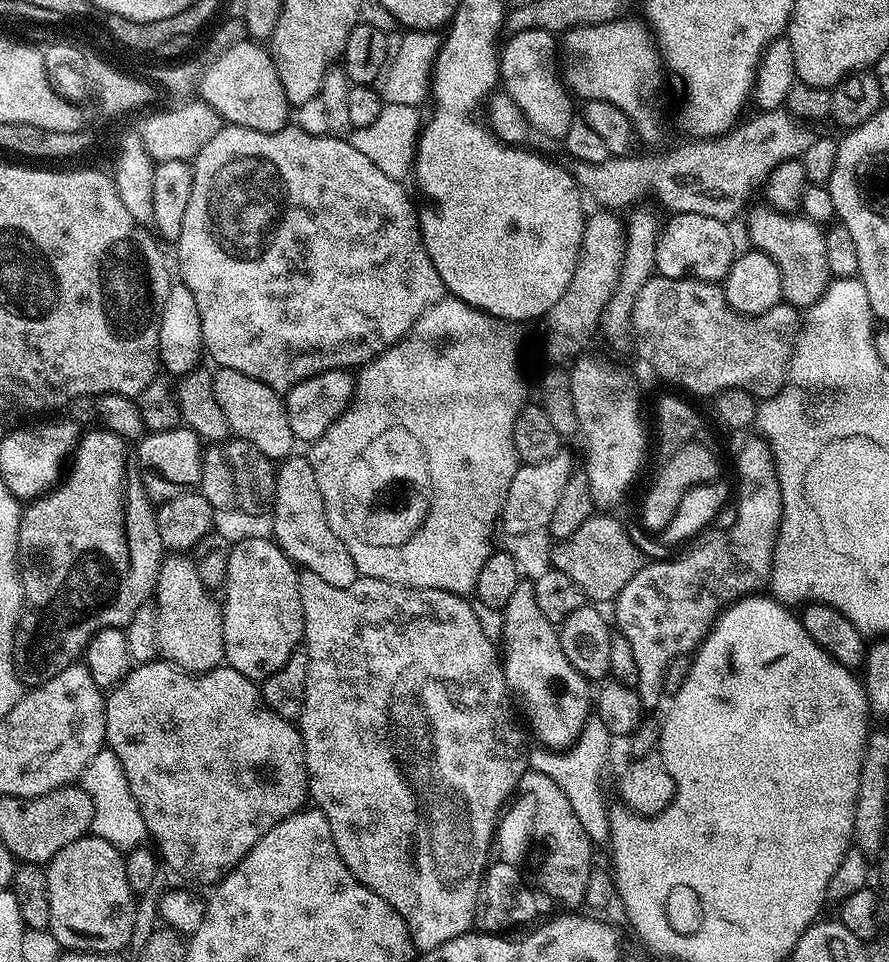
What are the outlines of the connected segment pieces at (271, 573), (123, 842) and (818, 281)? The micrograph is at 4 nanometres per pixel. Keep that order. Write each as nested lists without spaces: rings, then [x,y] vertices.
[[[248,536],[232,544],[222,585],[224,659],[227,667],[257,682],[286,666],[304,638],[298,569],[275,539],[265,536]]]
[[[106,746],[100,749],[84,768],[82,787],[94,802],[94,818],[91,831],[115,848],[131,850],[145,843],[148,831],[146,822],[142,822],[142,810],[138,810],[138,802],[134,802],[134,794],[130,794],[130,782],[126,782],[126,770],[122,770],[122,762],[118,762],[118,754],[114,754]]]
[[[769,206],[762,208],[749,207],[748,214],[748,240],[753,249],[758,252],[765,252],[776,265],[782,278],[782,300],[785,304],[791,304],[797,310],[807,310],[814,302],[822,298],[830,283],[830,273],[826,266],[826,244],[824,228],[813,220],[808,220],[803,214],[791,212],[779,212],[778,209]]]

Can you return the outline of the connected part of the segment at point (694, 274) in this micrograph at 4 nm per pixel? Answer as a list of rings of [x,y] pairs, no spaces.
[[[675,213],[672,221],[665,223],[656,251],[656,272],[675,280],[702,280],[723,282],[730,266],[736,260],[738,247],[732,241],[732,232],[727,223],[718,218],[706,218],[706,214]]]

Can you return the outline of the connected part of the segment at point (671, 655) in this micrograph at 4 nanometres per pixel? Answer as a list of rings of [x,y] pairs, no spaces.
[[[762,438],[756,440],[748,440],[740,448],[740,453],[736,456],[736,488],[734,484],[734,502],[736,498],[736,517],[732,520],[732,525],[725,532],[717,534],[713,540],[708,540],[705,544],[700,544],[697,548],[692,548],[689,552],[684,552],[681,556],[676,556],[673,560],[660,560],[657,564],[652,562],[645,563],[644,567],[638,570],[638,574],[634,574],[634,578],[630,578],[630,582],[626,582],[626,586],[622,586],[622,590],[616,595],[614,607],[616,607],[616,620],[614,616],[614,624],[618,629],[619,635],[626,638],[626,642],[630,642],[630,647],[634,653],[634,663],[638,666],[638,682],[634,685],[638,698],[642,702],[645,710],[656,710],[660,704],[660,699],[666,696],[664,687],[662,686],[662,678],[666,674],[666,666],[670,666],[670,662],[679,656],[688,656],[695,653],[700,647],[701,640],[707,636],[708,631],[716,622],[716,617],[732,604],[735,600],[740,600],[744,596],[751,596],[759,593],[765,587],[772,573],[772,559],[774,558],[774,546],[778,538],[778,530],[780,529],[780,518],[782,516],[782,496],[780,487],[778,486],[778,476],[776,467],[772,461],[772,451],[768,449],[768,444]]]

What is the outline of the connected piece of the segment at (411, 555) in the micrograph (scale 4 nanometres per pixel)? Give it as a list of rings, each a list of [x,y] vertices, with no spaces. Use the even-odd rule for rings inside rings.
[[[445,298],[445,299],[443,299],[443,300],[440,300],[440,301],[439,301],[439,302],[437,302],[437,304],[435,304],[435,305],[434,305],[434,306],[430,306],[430,310],[426,310],[426,314],[422,314],[422,318],[418,318],[418,322],[417,322],[417,323],[416,323],[416,324],[415,324],[415,326],[414,326],[414,327],[413,327],[413,328],[412,328],[412,331],[411,331],[411,333],[410,333],[410,340],[413,340],[413,342],[414,342],[414,343],[416,343],[416,344],[424,344],[424,352],[404,352],[404,351],[406,351],[406,350],[407,350],[407,348],[408,348],[408,343],[409,343],[409,341],[408,341],[408,340],[407,340],[407,339],[402,339],[402,340],[400,340],[400,341],[399,341],[399,342],[398,342],[398,343],[396,343],[396,346],[395,346],[395,348],[388,348],[388,349],[387,349],[387,350],[385,350],[385,352],[384,352],[384,353],[382,353],[382,355],[380,355],[380,356],[378,356],[378,357],[376,357],[376,359],[374,359],[374,360],[369,360],[369,361],[368,361],[368,363],[367,363],[367,364],[365,364],[365,365],[363,365],[363,367],[361,367],[361,368],[360,368],[360,369],[359,369],[359,372],[360,372],[360,376],[359,376],[359,372],[358,372],[358,383],[357,383],[357,385],[356,385],[356,395],[355,395],[355,397],[354,397],[354,399],[353,399],[353,401],[352,401],[352,405],[351,405],[351,406],[350,406],[350,407],[348,407],[348,408],[347,408],[347,409],[346,409],[346,411],[344,411],[344,413],[342,413],[342,414],[341,414],[341,416],[339,416],[339,417],[338,417],[338,419],[337,419],[337,420],[336,420],[336,421],[334,421],[334,422],[333,422],[333,424],[332,424],[332,425],[331,425],[331,426],[330,426],[330,430],[326,430],[326,434],[322,434],[322,438],[318,438],[318,439],[317,439],[317,440],[314,440],[314,441],[311,441],[311,444],[310,444],[310,447],[309,447],[309,448],[312,448],[312,449],[310,449],[310,450],[308,450],[308,449],[307,449],[307,452],[306,452],[306,455],[307,455],[307,458],[308,458],[308,461],[309,461],[309,462],[310,462],[310,466],[314,466],[314,478],[318,478],[318,490],[322,490],[322,502],[323,502],[323,503],[324,503],[324,509],[325,509],[325,510],[326,510],[326,518],[327,518],[327,519],[328,519],[328,521],[329,521],[329,522],[330,522],[330,530],[334,530],[334,534],[338,534],[338,538],[342,538],[342,542],[343,542],[343,543],[344,543],[344,545],[345,545],[345,546],[346,546],[346,550],[350,550],[350,558],[354,558],[354,566],[355,566],[355,567],[356,567],[356,571],[357,571],[357,573],[359,573],[359,575],[362,575],[362,576],[369,576],[369,577],[370,577],[370,578],[382,578],[382,579],[383,579],[383,580],[385,580],[385,581],[386,581],[386,582],[394,582],[394,583],[395,583],[395,584],[401,584],[401,585],[402,585],[402,586],[410,586],[410,587],[411,587],[411,588],[433,588],[433,589],[434,589],[434,590],[446,590],[446,591],[447,591],[447,592],[453,592],[453,593],[454,593],[454,594],[455,594],[455,596],[462,596],[462,597],[467,597],[467,596],[468,596],[468,595],[469,595],[469,594],[472,594],[472,593],[475,593],[475,590],[476,590],[476,583],[477,583],[477,582],[478,582],[478,573],[480,573],[480,571],[482,571],[482,562],[486,562],[486,558],[487,558],[487,557],[488,557],[488,556],[489,556],[489,554],[490,554],[490,547],[489,547],[489,548],[488,548],[488,539],[489,539],[489,538],[490,538],[490,536],[491,536],[491,534],[492,534],[492,527],[493,527],[493,528],[494,528],[494,529],[495,529],[495,528],[496,528],[496,527],[497,527],[497,524],[498,524],[498,521],[499,521],[499,518],[500,518],[500,511],[501,511],[501,510],[502,510],[502,506],[503,506],[503,505],[504,505],[504,499],[505,499],[505,498],[506,498],[506,494],[507,494],[507,493],[508,493],[508,491],[509,491],[509,490],[510,490],[510,482],[514,482],[514,474],[515,474],[515,473],[516,473],[516,471],[518,471],[518,469],[520,469],[520,466],[521,466],[521,463],[520,463],[520,459],[519,459],[519,458],[518,458],[518,454],[517,454],[517,453],[516,453],[516,451],[515,451],[515,450],[514,450],[514,422],[515,422],[515,421],[516,421],[516,419],[517,419],[517,418],[518,418],[518,414],[519,414],[519,413],[520,413],[520,412],[521,412],[521,410],[522,410],[522,409],[524,409],[524,405],[525,405],[525,403],[526,403],[526,397],[524,397],[524,376],[523,376],[523,374],[522,374],[522,373],[520,373],[520,332],[519,332],[519,330],[518,330],[518,329],[516,329],[516,328],[519,328],[519,327],[517,327],[517,325],[516,325],[516,324],[515,324],[515,323],[512,323],[512,322],[509,322],[509,321],[507,321],[507,320],[499,320],[499,318],[497,318],[497,316],[487,316],[487,314],[486,314],[486,313],[484,313],[484,312],[479,312],[479,311],[478,311],[478,310],[477,310],[477,308],[471,308],[471,306],[469,306],[469,304],[467,304],[467,303],[466,303],[466,302],[462,302],[462,301],[461,301],[461,300],[457,300],[457,299],[455,299],[455,298]],[[390,426],[402,426],[402,427],[403,427],[403,428],[405,428],[405,429],[406,429],[406,430],[410,430],[410,434],[414,434],[414,435],[416,435],[416,436],[420,436],[420,440],[424,440],[424,448],[428,448],[428,452],[432,452],[432,476],[434,476],[434,480],[438,480],[438,478],[440,478],[440,484],[442,484],[442,480],[444,480],[444,482],[446,482],[446,480],[448,480],[448,486],[462,486],[462,488],[466,488],[466,490],[470,490],[470,494],[468,494],[468,496],[470,496],[470,504],[472,504],[472,506],[474,506],[474,508],[478,508],[478,510],[480,510],[480,514],[478,514],[478,516],[476,516],[476,518],[478,518],[478,522],[476,522],[476,520],[474,520],[474,526],[476,526],[476,528],[478,528],[478,530],[480,530],[480,532],[478,532],[478,534],[476,534],[476,538],[470,538],[470,550],[468,550],[468,552],[448,552],[448,554],[446,554],[446,552],[434,552],[434,550],[436,550],[436,546],[430,546],[430,544],[424,544],[424,542],[422,542],[422,540],[416,540],[416,539],[414,539],[414,541],[409,541],[409,544],[405,544],[405,545],[404,545],[404,548],[399,548],[399,549],[381,549],[381,548],[370,548],[370,547],[369,547],[369,546],[367,546],[367,545],[366,545],[366,544],[362,544],[362,543],[361,543],[361,542],[360,542],[360,540],[357,540],[357,538],[356,538],[356,536],[354,536],[354,535],[352,535],[352,531],[349,531],[349,529],[348,529],[348,524],[346,524],[346,523],[345,523],[345,520],[344,520],[344,516],[342,516],[342,515],[341,515],[341,511],[342,511],[342,509],[341,509],[341,508],[340,508],[340,505],[341,505],[341,483],[342,483],[342,480],[343,480],[343,478],[344,478],[344,472],[340,472],[340,468],[336,468],[336,460],[348,460],[348,464],[351,464],[351,463],[352,463],[352,460],[353,460],[353,458],[355,458],[355,456],[356,456],[356,455],[357,455],[357,454],[362,454],[362,449],[364,449],[364,448],[365,448],[365,447],[366,447],[366,446],[370,446],[370,442],[371,442],[371,441],[372,441],[372,439],[374,439],[374,438],[375,438],[375,436],[377,436],[377,434],[378,434],[378,433],[380,433],[380,431],[381,431],[381,430],[387,430],[387,429],[389,429],[389,427],[390,427]]]

